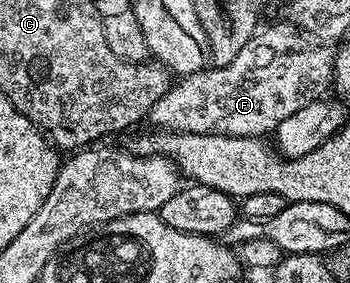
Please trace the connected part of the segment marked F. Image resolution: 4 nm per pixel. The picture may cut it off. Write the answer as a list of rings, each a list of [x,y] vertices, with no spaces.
[[[282,25],[261,27],[239,51],[234,62],[221,68],[208,66],[175,81],[152,107],[148,115],[149,121],[152,120],[155,127],[165,131],[267,137],[267,132],[275,133],[280,124],[290,118],[290,114],[302,110],[302,106],[310,106],[310,102],[321,99],[327,93],[324,91],[328,87],[333,87],[333,53],[324,49],[327,47],[316,47],[320,48],[300,48],[297,52],[288,52],[288,32]]]

